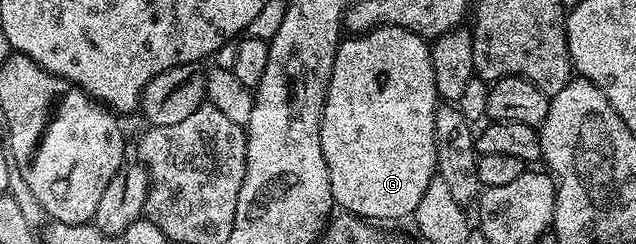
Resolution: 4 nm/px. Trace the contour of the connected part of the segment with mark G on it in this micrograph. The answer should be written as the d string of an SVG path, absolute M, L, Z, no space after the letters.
M381 25L367 33L350 35L339 44L338 54L334 56L332 67L332 79L328 83L326 102L322 108L322 126L320 127L320 147L324 151L324 163L328 167L328 179L332 183L332 195L334 204L339 210L347 214L369 219L374 223L386 223L393 217L409 218L424 196L428 183L436 176L438 164L436 163L436 131L434 130L434 116L440 104L440 98L436 91L436 75L432 75L432 59L430 58L430 45L427 38L418 33L408 31L404 27L395 25Z

